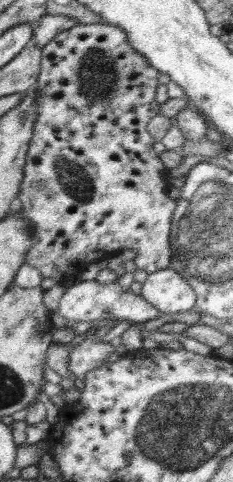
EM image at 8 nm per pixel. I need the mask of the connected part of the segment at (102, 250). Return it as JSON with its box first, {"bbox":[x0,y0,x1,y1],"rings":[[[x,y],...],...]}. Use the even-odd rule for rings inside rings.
{"bbox":[18,23,176,283],"rings":[[[92,23],[75,24],[69,29],[58,33],[51,41],[48,41],[42,47],[42,58],[38,80],[35,83],[37,108],[37,120],[33,127],[33,138],[29,145],[25,165],[24,177],[20,184],[21,209],[18,215],[22,215],[30,223],[30,232],[28,231],[28,241],[30,241],[29,251],[25,253],[25,264],[36,267],[43,277],[56,279],[59,283],[74,283],[80,275],[87,269],[87,266],[93,262],[109,259],[115,251],[130,249],[135,252],[135,265],[137,270],[145,271],[147,274],[153,274],[161,269],[169,269],[172,265],[171,246],[170,246],[170,225],[174,211],[176,210],[176,201],[168,197],[169,181],[167,180],[167,169],[160,161],[160,155],[154,151],[155,139],[147,132],[147,125],[154,116],[157,116],[160,110],[160,103],[155,100],[155,89],[158,86],[158,76],[160,73],[154,68],[149,60],[133,49],[133,46],[127,39],[127,34],[119,26],[113,24]]]}

